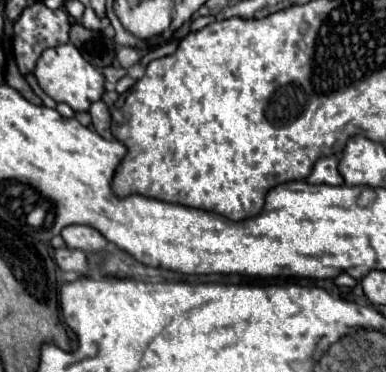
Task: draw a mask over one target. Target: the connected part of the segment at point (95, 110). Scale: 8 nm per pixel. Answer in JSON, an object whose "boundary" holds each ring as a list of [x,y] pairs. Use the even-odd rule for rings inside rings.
{"boundary":[[[97,101],[97,103],[91,105],[89,113],[91,113],[91,119],[93,119],[95,131],[97,131],[103,139],[109,139],[109,141],[111,141],[111,139],[113,139],[113,137],[111,137],[111,115],[109,115],[107,105],[105,105],[103,101]]]}

